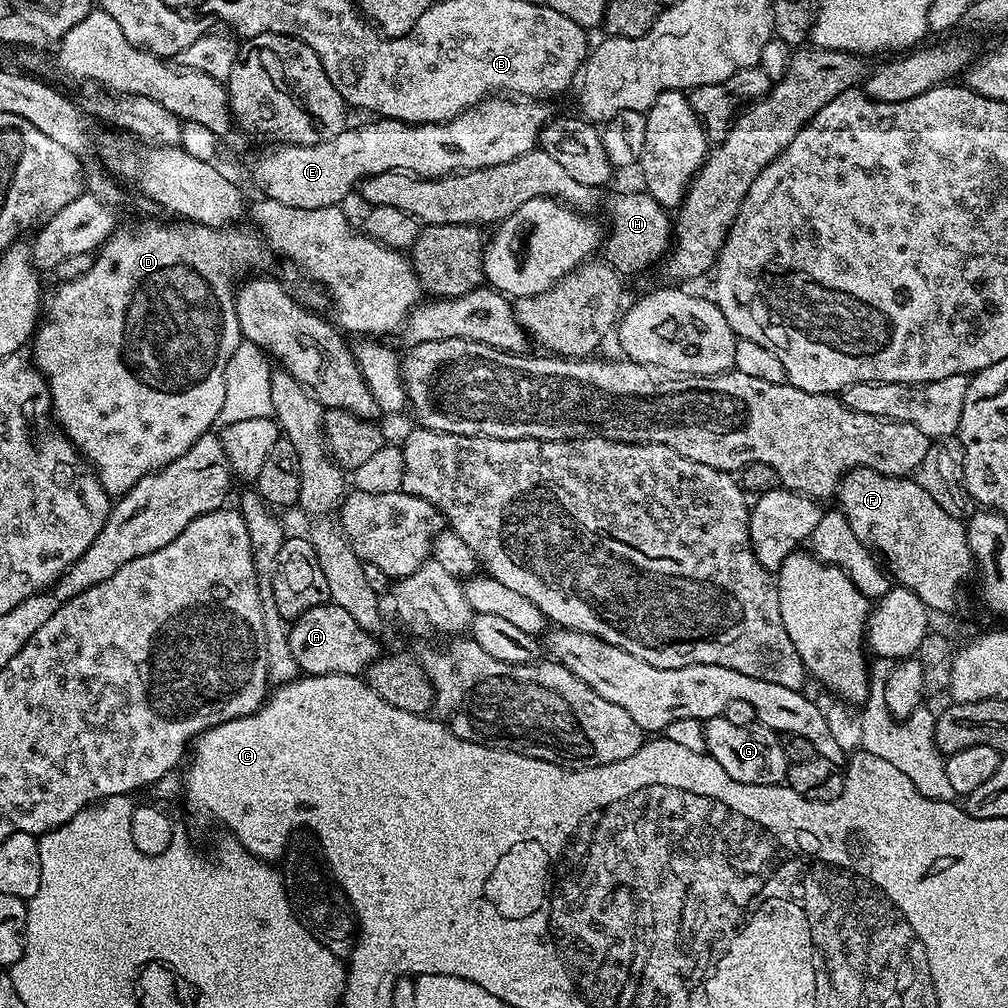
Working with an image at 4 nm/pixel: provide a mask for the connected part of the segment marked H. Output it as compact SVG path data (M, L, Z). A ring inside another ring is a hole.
M647 191L624 192L612 200L608 208L608 216L612 219L612 229L606 232L606 248L608 244L607 263L617 272L640 272L651 264L665 259L674 236L674 220L660 203Z

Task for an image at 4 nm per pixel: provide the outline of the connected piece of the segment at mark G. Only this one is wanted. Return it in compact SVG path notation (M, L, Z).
M723 715L712 717L705 721L704 741L707 744L707 755L715 758L726 770L726 774L736 782L744 782L746 785L774 785L787 779L790 765L784 743L779 733L760 723L737 726L727 721Z

